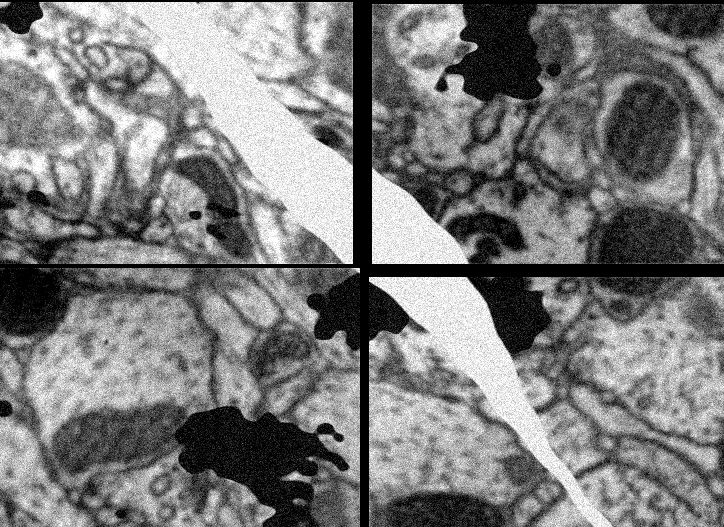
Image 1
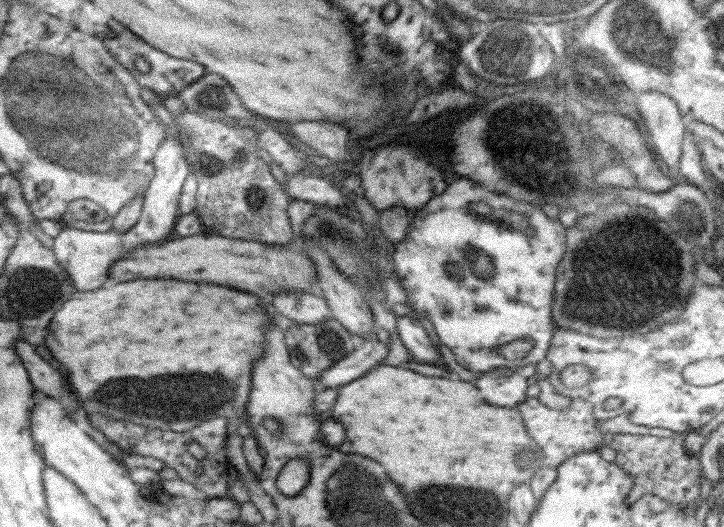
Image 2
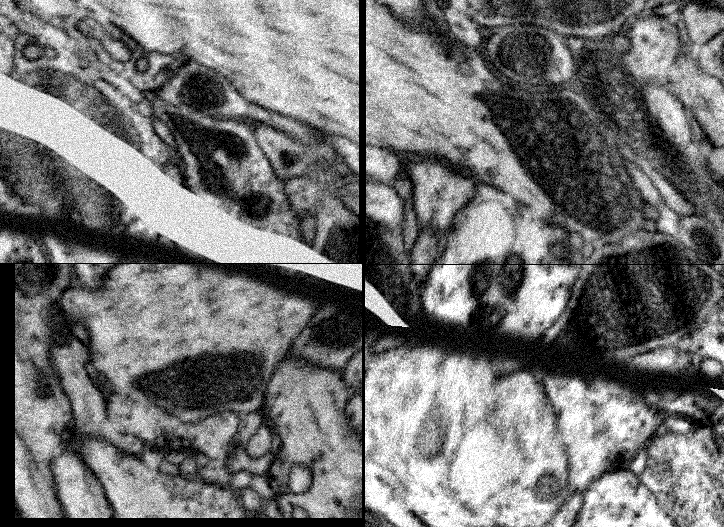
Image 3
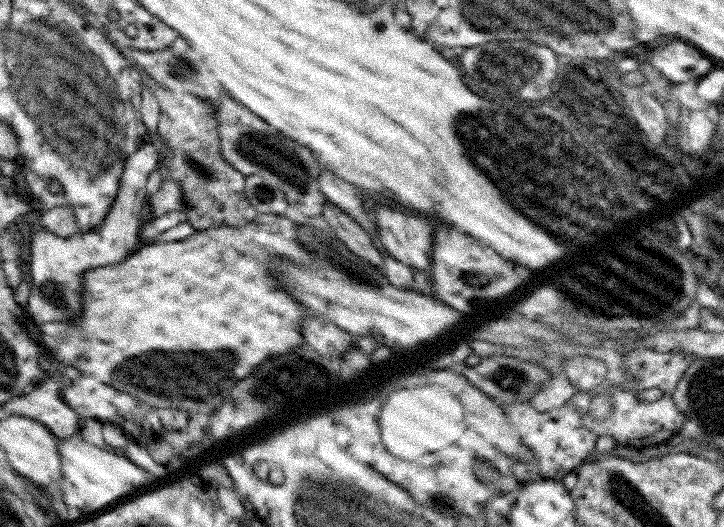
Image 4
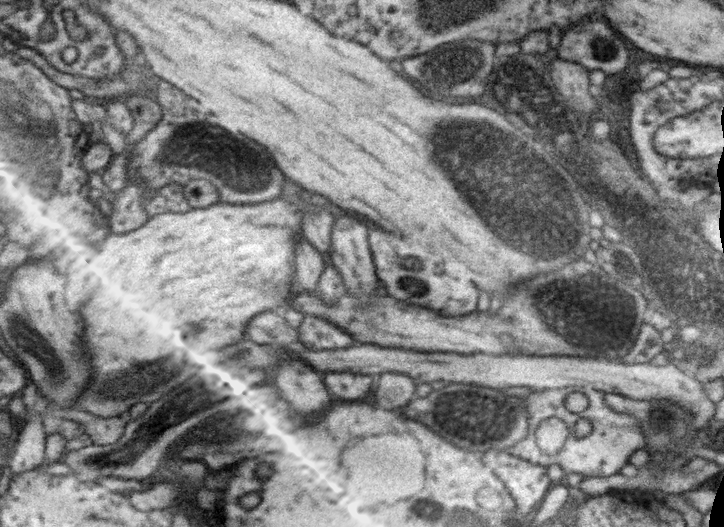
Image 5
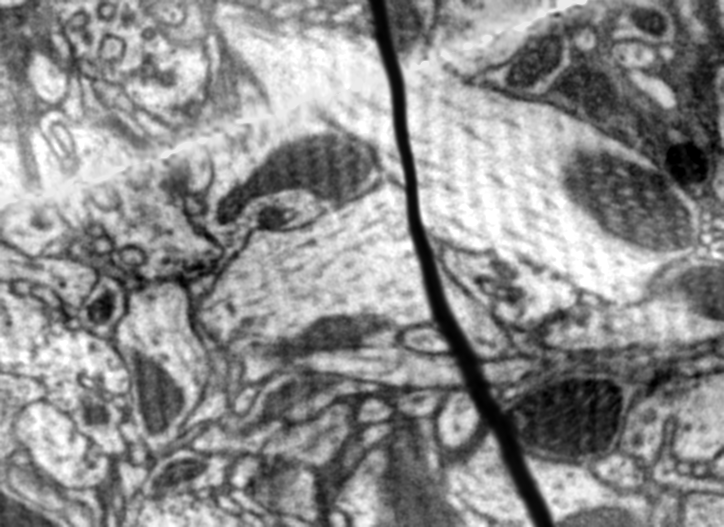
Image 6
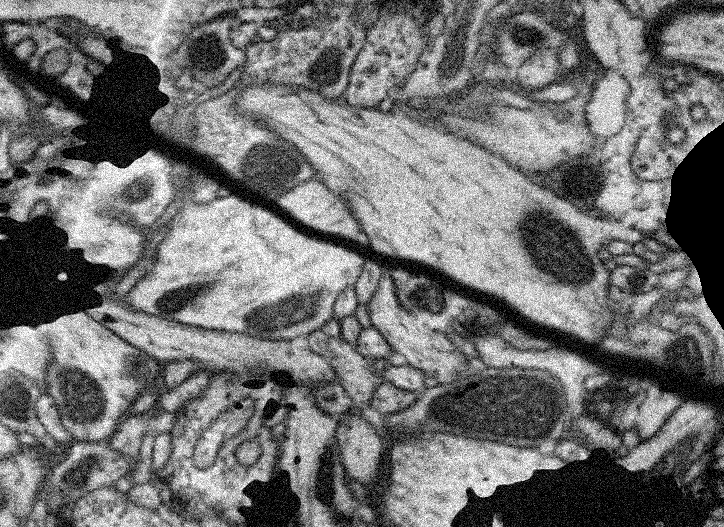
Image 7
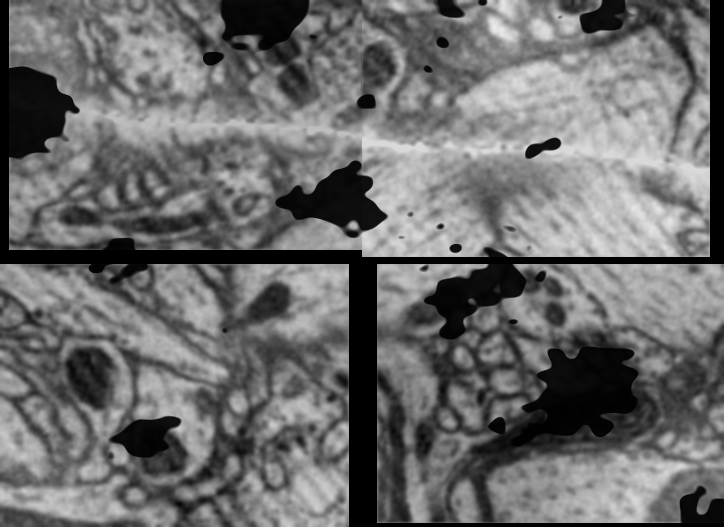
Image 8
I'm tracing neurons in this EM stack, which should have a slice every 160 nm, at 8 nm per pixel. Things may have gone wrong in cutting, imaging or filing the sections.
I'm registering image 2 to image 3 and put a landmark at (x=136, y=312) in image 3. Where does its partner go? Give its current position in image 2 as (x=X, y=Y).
(x=129, y=328)

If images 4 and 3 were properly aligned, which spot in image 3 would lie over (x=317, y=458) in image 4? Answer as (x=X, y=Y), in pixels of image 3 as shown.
(x=386, y=522)

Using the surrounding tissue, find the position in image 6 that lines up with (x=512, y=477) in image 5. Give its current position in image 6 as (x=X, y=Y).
(x=603, y=479)

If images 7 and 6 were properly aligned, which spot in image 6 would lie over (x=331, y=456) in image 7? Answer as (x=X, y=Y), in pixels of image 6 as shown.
(x=437, y=459)

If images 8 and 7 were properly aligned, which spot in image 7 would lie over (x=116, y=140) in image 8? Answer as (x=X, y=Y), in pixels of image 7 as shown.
(x=18, y=149)

